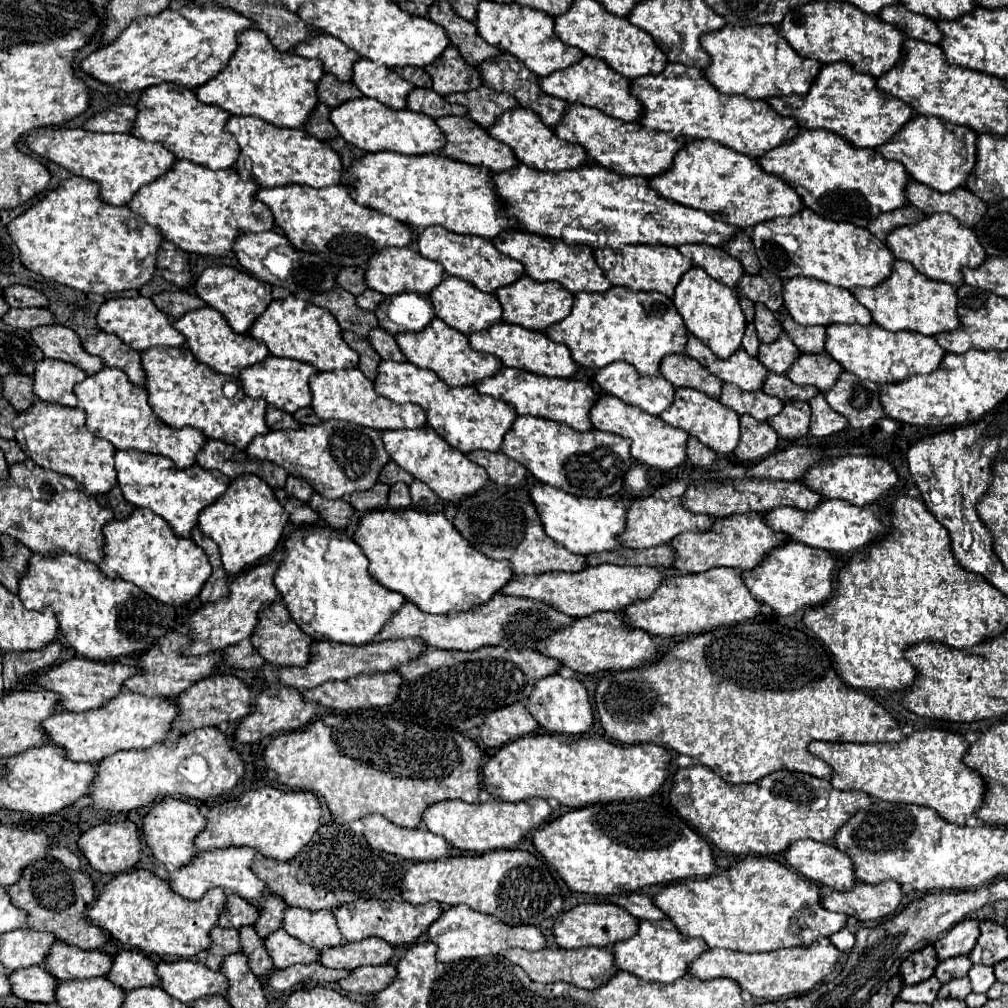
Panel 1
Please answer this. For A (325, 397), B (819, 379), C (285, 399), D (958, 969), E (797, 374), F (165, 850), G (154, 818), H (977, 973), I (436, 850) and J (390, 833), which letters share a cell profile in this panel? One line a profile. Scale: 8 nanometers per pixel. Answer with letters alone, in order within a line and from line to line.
A
B E
C
D
F G
H
I J

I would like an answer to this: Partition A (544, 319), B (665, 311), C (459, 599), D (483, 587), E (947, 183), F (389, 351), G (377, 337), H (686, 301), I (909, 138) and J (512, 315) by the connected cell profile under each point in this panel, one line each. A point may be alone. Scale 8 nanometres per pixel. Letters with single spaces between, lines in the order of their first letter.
A J
B
C D
E I
F G
H

